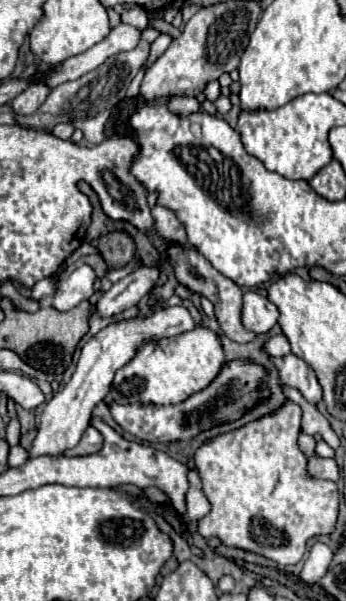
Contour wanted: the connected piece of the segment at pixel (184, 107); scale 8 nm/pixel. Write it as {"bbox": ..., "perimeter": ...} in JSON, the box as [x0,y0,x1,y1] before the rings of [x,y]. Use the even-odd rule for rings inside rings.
{"bbox":[169,96,201,116],"perimeter":[[[173,96],[173,98],[169,100],[169,108],[175,110],[177,114],[181,114],[181,116],[201,110],[199,102],[197,102],[193,96]]]}

